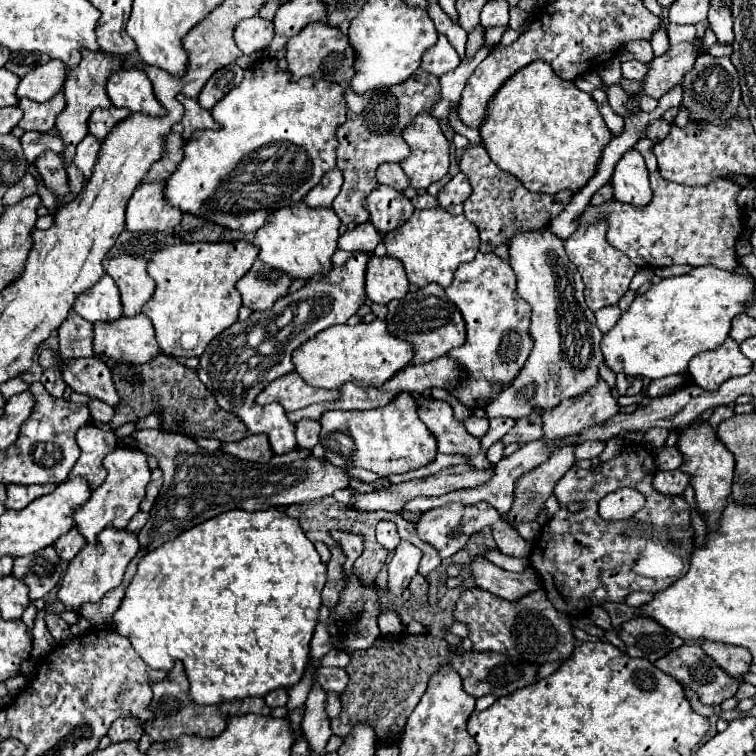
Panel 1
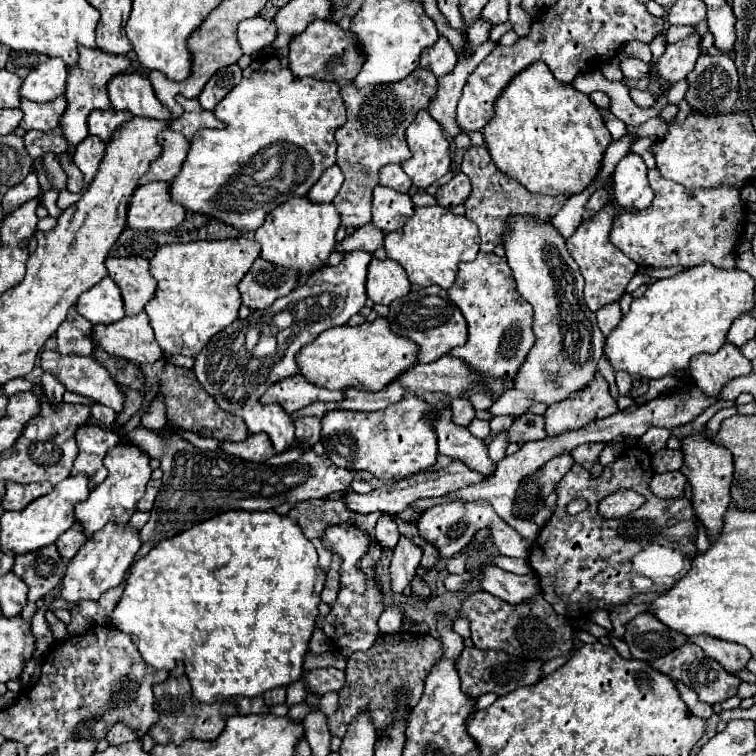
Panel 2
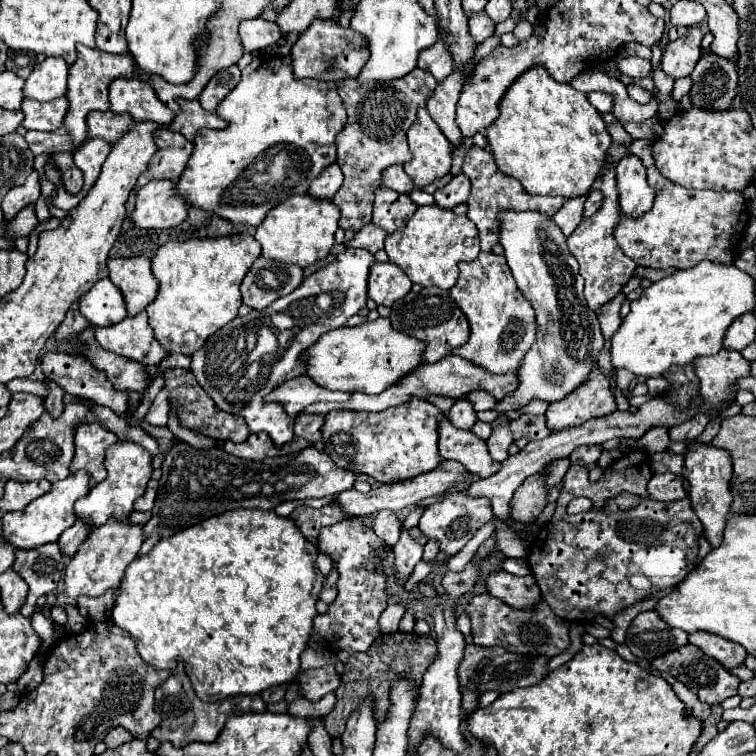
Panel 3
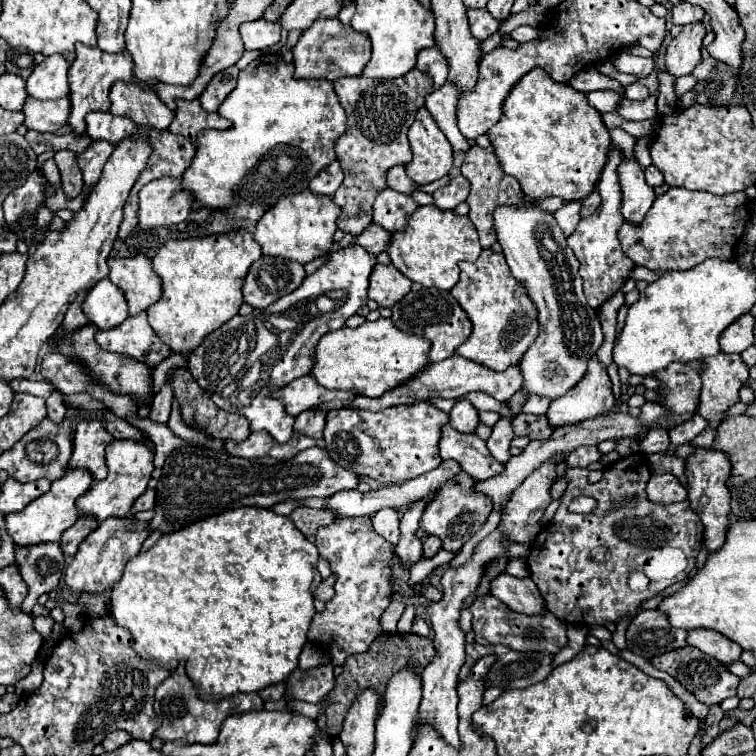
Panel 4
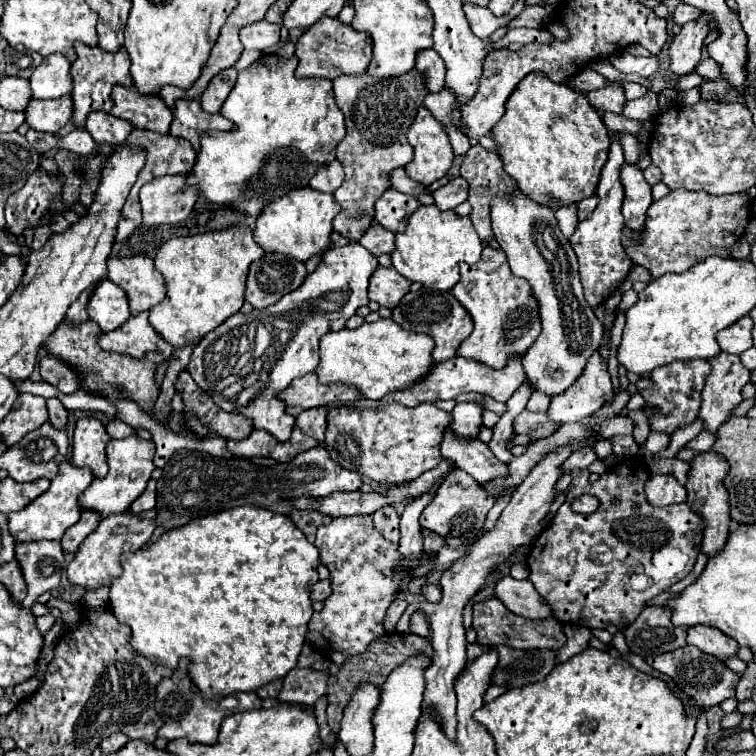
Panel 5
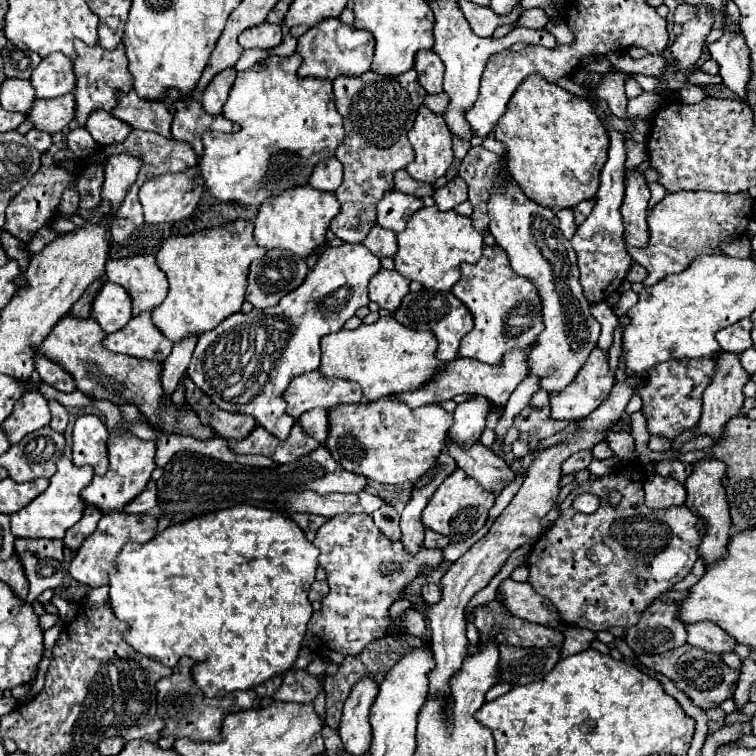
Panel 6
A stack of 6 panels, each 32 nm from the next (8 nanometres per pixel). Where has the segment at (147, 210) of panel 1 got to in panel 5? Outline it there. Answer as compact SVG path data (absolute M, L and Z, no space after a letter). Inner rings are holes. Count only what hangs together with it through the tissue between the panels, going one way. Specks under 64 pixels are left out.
M186 174L160 176L140 188L140 204L146 226L176 224L188 218L200 196L198 188L186 184Z

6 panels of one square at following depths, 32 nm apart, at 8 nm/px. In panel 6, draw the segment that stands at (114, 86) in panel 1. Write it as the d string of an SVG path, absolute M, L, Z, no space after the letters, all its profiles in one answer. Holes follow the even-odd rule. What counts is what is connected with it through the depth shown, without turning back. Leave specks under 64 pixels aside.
M134 90L120 96L118 106L112 110L112 116L126 122L130 128L136 130L150 130L160 136L172 138L170 124L172 114L166 110L164 102L150 102L136 96Z

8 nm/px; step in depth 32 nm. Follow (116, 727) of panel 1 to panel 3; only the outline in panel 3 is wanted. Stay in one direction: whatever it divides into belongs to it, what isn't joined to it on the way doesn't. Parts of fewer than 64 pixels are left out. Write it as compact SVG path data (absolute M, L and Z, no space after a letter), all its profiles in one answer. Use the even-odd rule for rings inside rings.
M112 728L112 730L106 734L104 744L106 744L106 748L118 748L118 746L130 742L130 740L132 740L132 734L130 734L130 732L126 732L124 728Z

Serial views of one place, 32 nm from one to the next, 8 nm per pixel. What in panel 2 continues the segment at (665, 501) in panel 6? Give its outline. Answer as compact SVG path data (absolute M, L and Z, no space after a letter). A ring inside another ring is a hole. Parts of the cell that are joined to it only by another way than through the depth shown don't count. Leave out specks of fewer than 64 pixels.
M664 472L664 474L654 474L650 488L654 496L660 496L662 500L672 500L672 498L682 498L684 496L684 486L686 486L686 476L682 472Z

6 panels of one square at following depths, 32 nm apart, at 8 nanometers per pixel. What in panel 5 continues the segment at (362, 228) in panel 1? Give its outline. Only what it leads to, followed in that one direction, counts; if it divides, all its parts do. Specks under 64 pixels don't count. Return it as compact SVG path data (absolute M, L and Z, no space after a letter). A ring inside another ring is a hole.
M372 224L370 230L364 234L364 238L360 240L360 244L362 244L364 248L368 248L374 256L392 254L394 234L392 234L390 230L384 230L380 224Z

